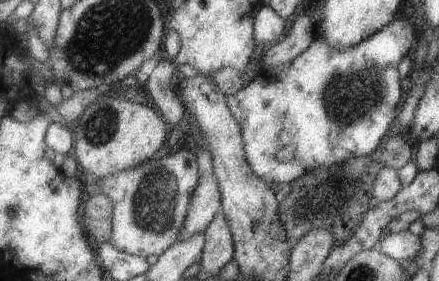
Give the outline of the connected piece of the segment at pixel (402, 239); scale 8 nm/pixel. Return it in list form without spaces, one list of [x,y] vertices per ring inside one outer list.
[[[407,230],[397,233],[384,234],[375,248],[391,259],[405,263],[413,259],[413,255],[419,253],[419,236],[413,235]]]

